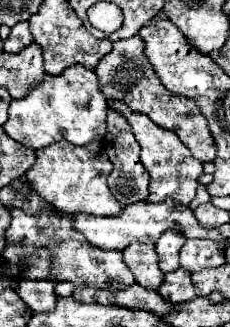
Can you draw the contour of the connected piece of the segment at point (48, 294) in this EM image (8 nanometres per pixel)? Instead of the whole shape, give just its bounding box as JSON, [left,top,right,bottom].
[17,281,57,311]

